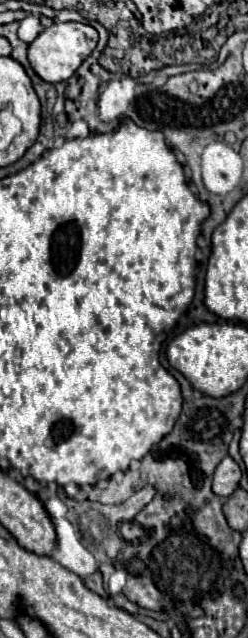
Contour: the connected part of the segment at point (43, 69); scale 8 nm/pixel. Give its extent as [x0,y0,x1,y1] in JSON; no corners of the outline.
[29,23,99,83]

